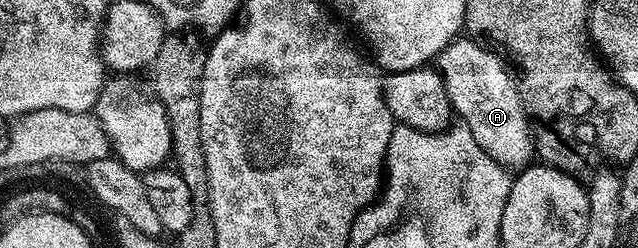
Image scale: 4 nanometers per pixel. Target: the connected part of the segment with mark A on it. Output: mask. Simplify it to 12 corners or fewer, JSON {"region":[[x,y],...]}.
{"region":[[475,38],[434,60],[451,110],[491,159],[533,162],[513,72]]}

